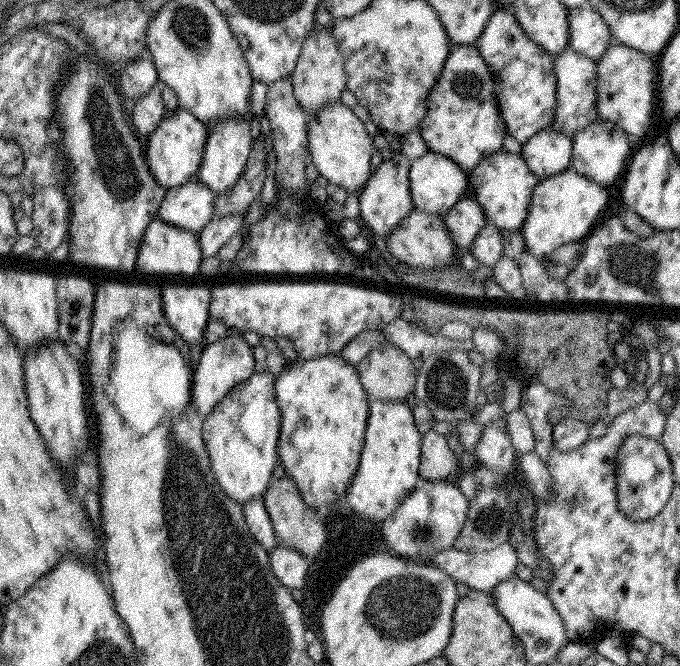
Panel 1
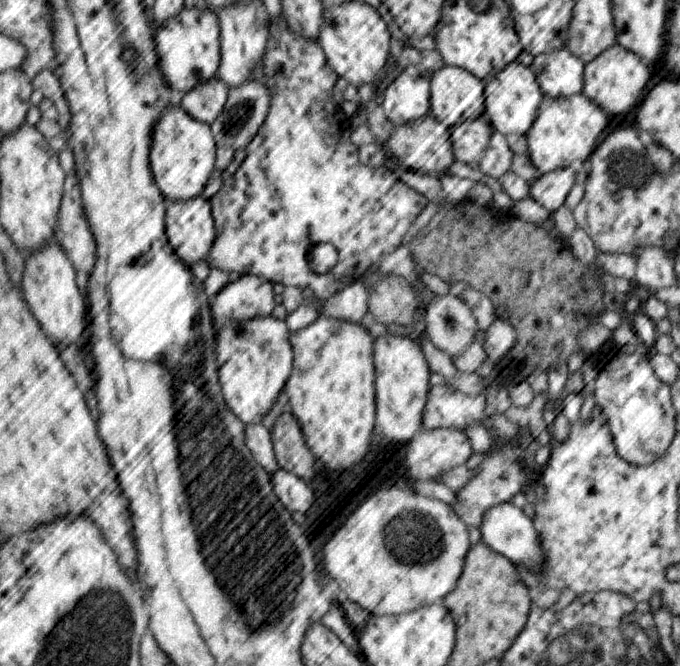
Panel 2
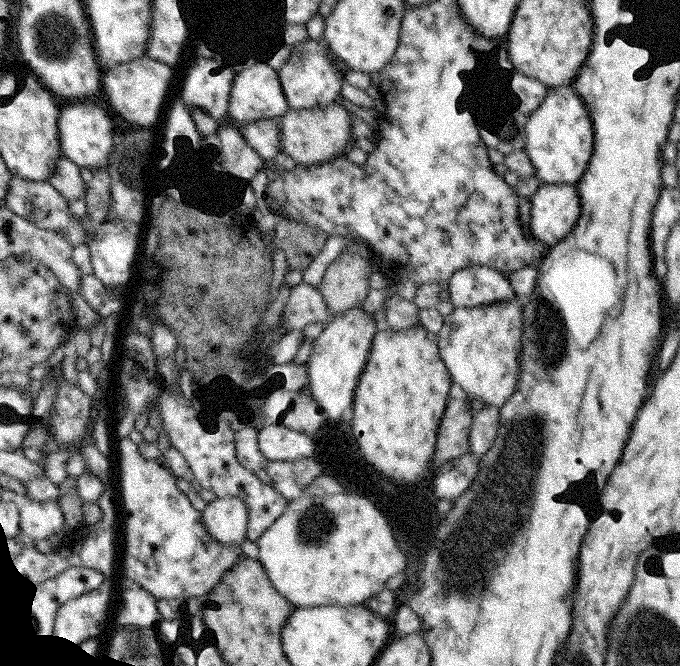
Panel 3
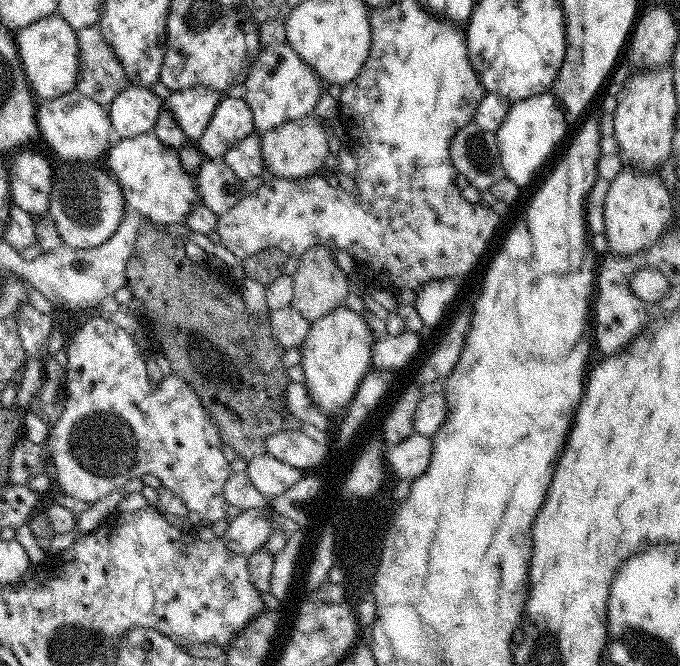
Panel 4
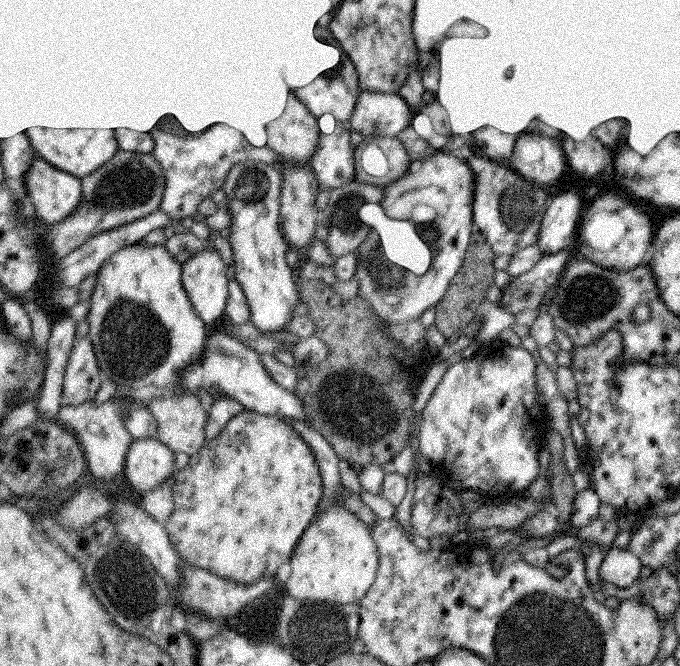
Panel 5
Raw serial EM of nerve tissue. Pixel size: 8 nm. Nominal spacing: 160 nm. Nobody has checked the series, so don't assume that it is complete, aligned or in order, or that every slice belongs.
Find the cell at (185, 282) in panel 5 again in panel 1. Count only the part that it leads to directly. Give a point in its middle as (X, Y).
(221, 365)

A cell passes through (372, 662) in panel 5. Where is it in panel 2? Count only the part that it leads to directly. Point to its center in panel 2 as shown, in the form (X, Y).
(490, 605)

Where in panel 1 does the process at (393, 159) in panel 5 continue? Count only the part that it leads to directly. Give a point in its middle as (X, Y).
(436, 185)

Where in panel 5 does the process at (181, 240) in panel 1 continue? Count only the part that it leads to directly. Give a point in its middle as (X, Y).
(71, 136)

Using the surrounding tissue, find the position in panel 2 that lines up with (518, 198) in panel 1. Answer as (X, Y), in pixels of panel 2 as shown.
(544, 117)

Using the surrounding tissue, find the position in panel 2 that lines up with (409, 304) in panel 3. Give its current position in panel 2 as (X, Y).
(316, 304)

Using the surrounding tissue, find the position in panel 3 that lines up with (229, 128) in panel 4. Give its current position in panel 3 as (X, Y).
(266, 98)

